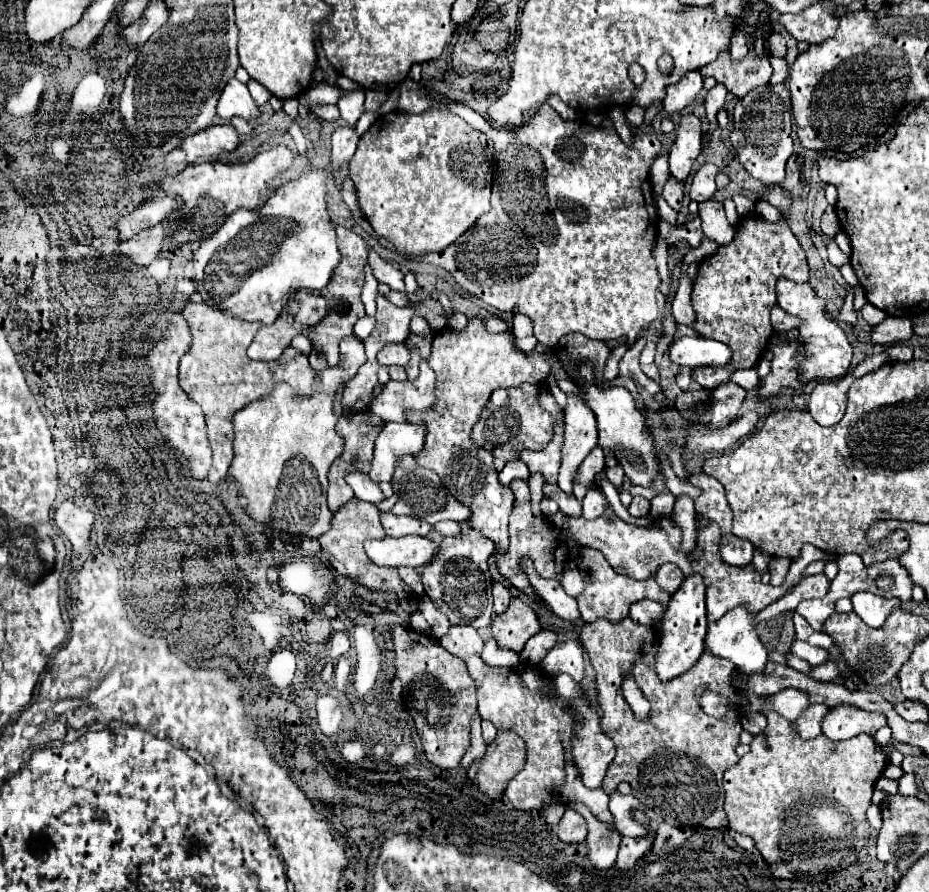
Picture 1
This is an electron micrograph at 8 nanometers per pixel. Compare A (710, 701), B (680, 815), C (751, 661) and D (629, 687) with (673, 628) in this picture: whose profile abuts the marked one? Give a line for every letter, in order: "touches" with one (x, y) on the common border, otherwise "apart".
A: apart
B: touches (675, 676)
C: touches (705, 635)
D: apart

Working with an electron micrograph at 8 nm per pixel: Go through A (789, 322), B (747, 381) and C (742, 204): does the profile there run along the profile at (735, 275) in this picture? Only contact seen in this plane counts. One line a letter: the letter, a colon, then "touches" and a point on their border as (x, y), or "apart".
A: touches (770, 319)
B: touches (740, 368)
C: touches (748, 213)

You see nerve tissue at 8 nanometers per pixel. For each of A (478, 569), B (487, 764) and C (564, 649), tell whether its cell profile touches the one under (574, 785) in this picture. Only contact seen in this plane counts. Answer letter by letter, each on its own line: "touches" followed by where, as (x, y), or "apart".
A: touches (464, 625)
B: touches (525, 755)
C: touches (562, 673)

